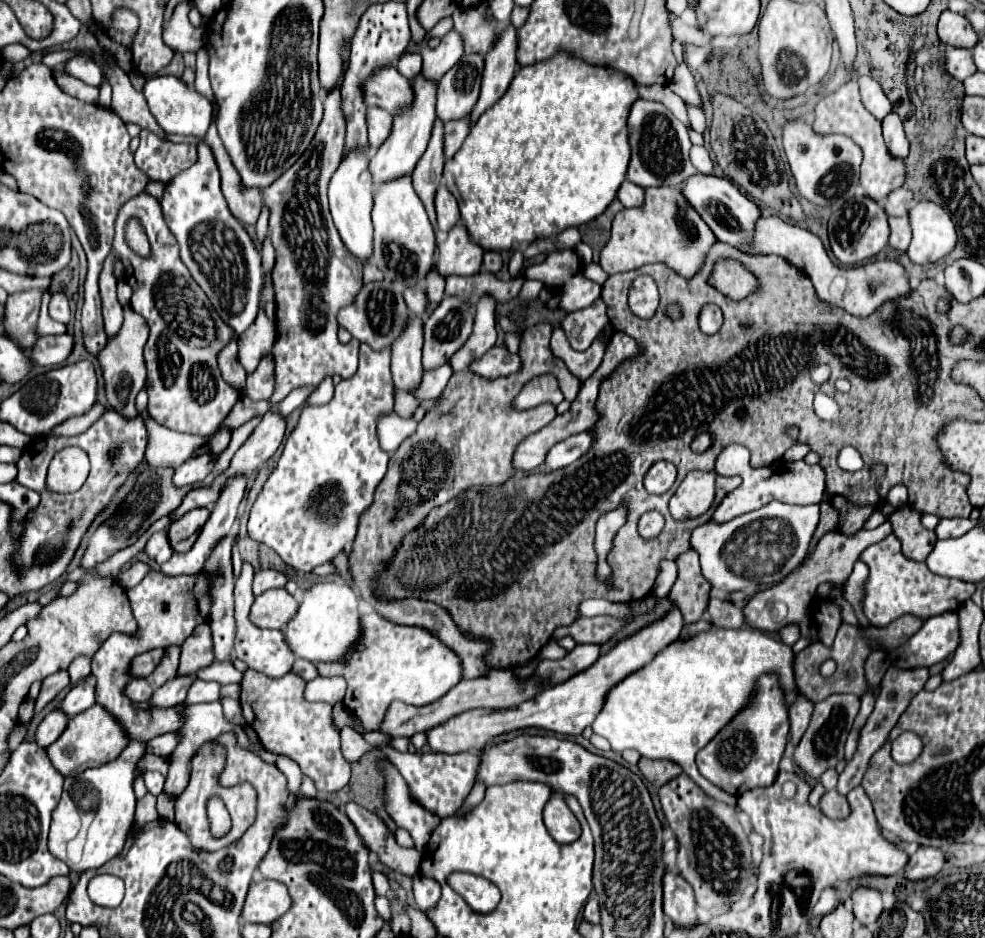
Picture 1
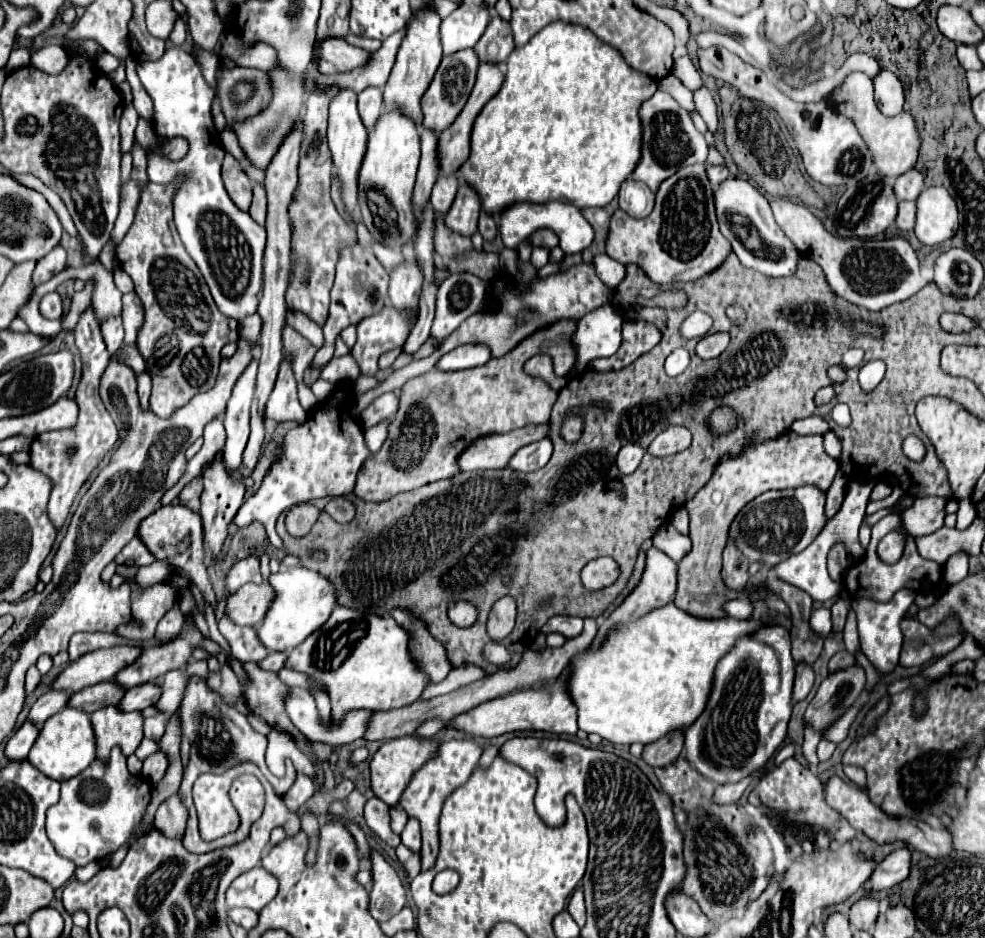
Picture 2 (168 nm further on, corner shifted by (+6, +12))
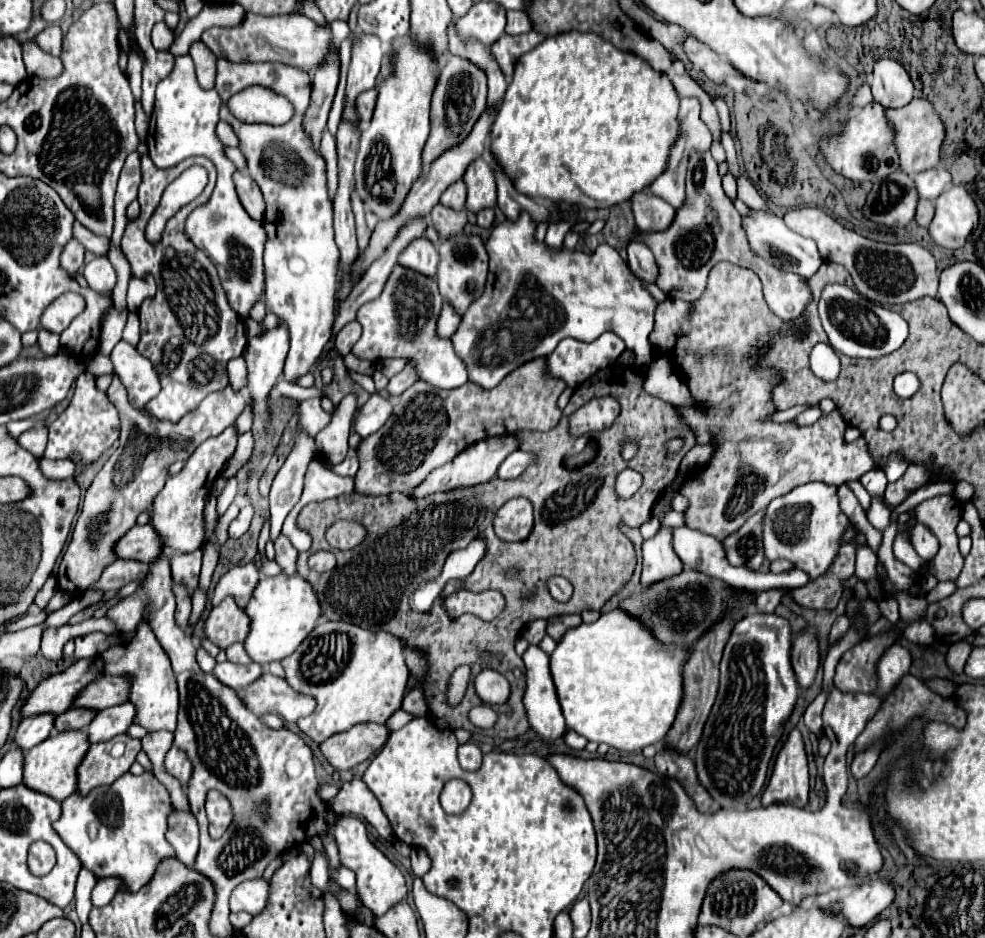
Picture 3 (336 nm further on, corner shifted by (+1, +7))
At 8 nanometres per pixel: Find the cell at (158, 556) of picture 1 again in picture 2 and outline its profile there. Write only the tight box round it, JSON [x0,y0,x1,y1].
[115,536,153,566]

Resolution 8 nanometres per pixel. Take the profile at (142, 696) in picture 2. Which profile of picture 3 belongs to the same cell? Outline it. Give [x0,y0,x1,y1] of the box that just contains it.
[88,701,136,743]

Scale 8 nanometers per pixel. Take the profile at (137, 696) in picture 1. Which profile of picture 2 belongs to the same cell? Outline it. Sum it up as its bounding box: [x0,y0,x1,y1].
[67,680,125,714]

